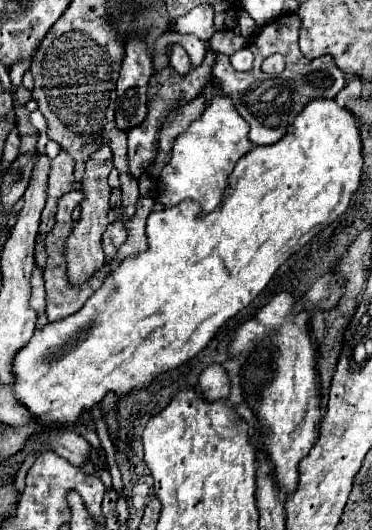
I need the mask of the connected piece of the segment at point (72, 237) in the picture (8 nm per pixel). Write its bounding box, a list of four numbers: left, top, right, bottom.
[64,143,114,287]

